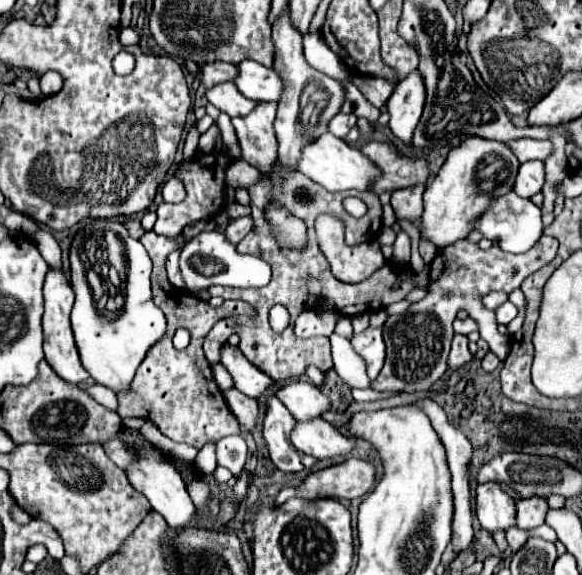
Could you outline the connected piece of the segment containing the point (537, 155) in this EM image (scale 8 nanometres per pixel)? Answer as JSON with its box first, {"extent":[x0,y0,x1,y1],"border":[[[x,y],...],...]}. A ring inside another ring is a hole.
{"extent":[508,138,552,162],"border":[[[520,138],[508,142],[510,150],[516,154],[520,162],[528,160],[540,160],[544,162],[552,154],[552,142],[550,140],[530,140],[530,138]]]}

